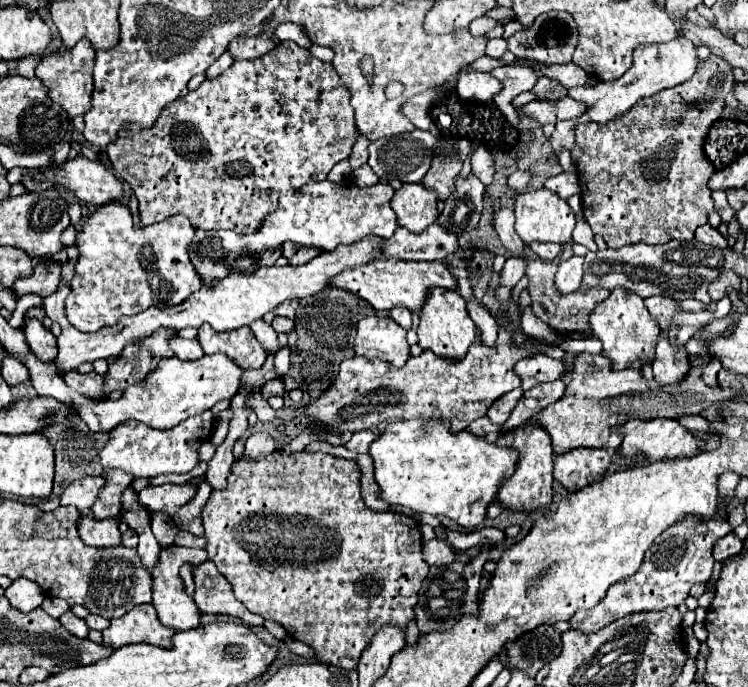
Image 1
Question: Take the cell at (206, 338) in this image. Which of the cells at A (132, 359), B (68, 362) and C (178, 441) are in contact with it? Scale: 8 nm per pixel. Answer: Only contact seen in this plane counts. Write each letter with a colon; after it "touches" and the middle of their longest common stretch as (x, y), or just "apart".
A: apart
B: touches (221, 331)
C: apart

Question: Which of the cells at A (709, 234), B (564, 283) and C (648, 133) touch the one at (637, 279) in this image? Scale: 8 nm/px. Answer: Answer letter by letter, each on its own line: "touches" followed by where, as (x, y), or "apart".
A: touches (710, 245)
B: touches (582, 271)
C: touches (650, 244)

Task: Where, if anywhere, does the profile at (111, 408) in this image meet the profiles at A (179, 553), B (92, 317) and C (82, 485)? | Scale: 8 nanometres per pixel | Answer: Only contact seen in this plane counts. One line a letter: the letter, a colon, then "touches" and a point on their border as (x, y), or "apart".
A: apart
B: apart
C: apart

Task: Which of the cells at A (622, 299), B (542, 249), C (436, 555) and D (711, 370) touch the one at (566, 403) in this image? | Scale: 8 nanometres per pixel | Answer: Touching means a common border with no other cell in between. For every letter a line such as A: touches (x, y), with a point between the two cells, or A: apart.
A: touches (622, 369)
B: apart
C: apart
D: touches (704, 381)

